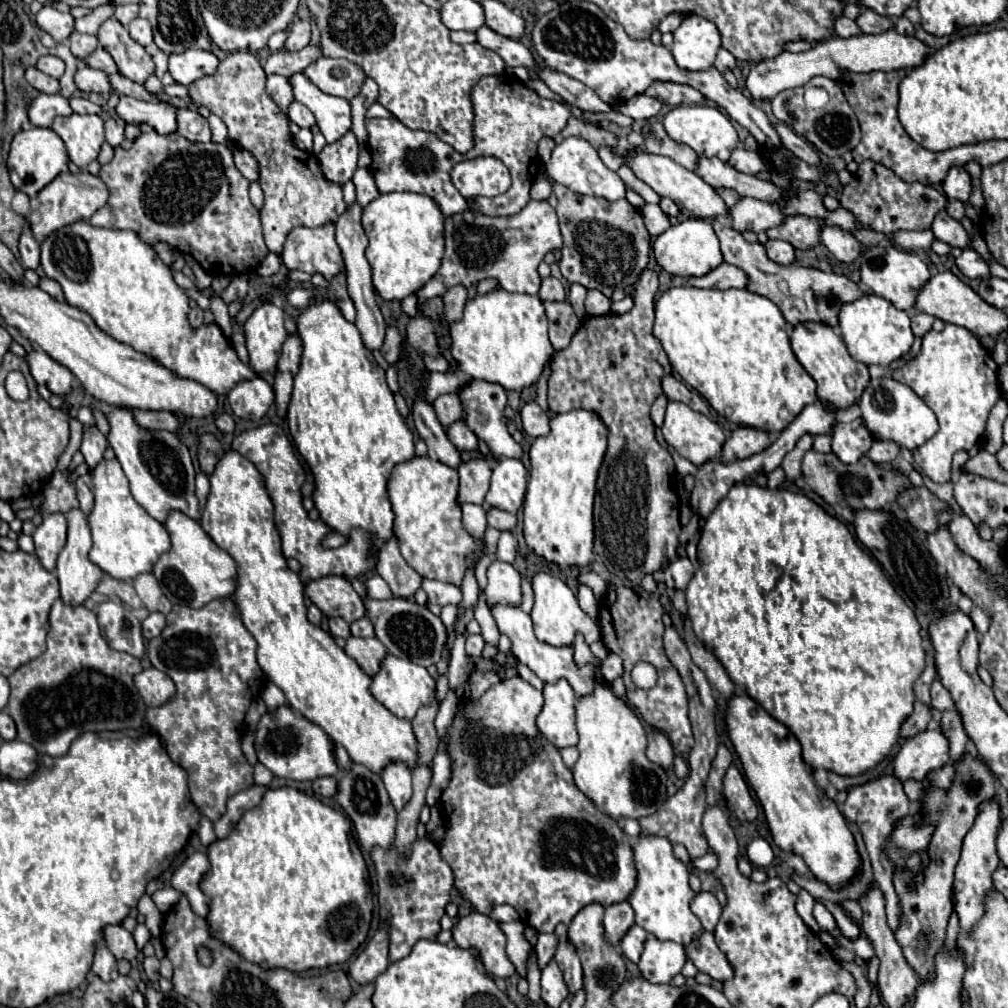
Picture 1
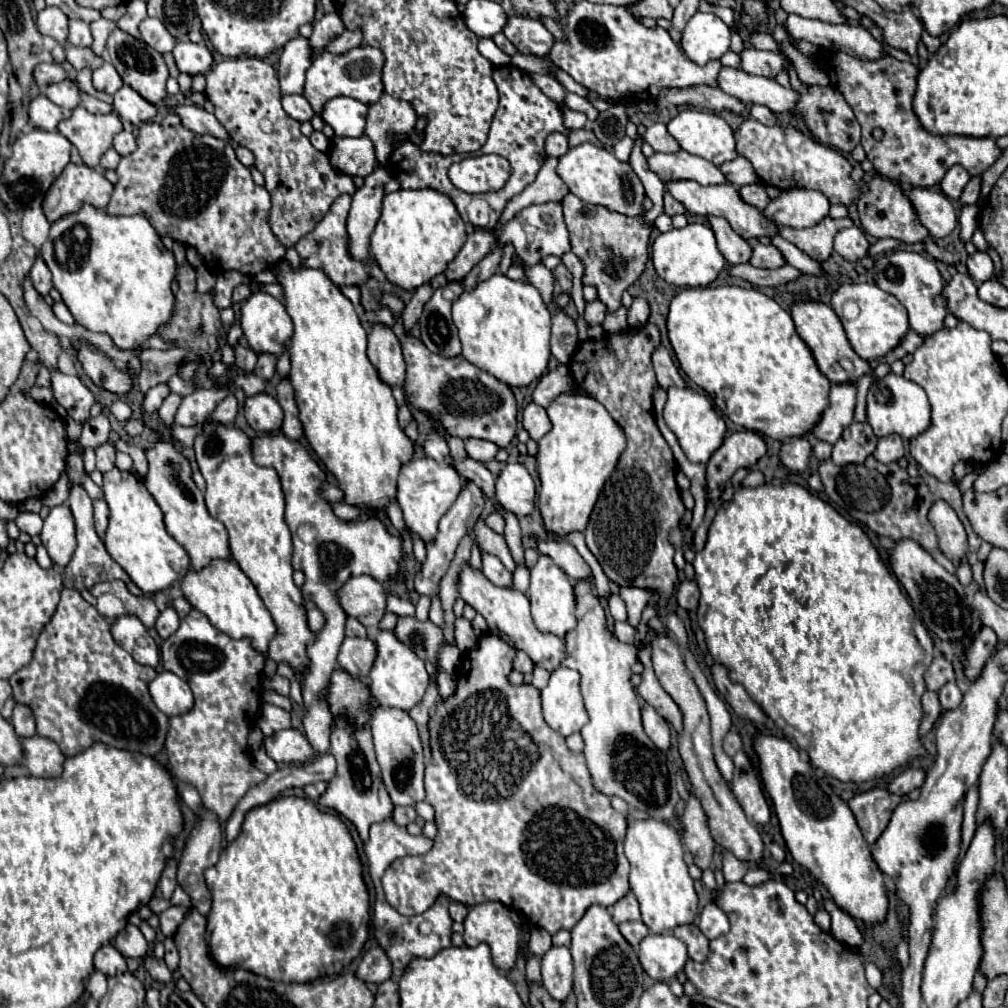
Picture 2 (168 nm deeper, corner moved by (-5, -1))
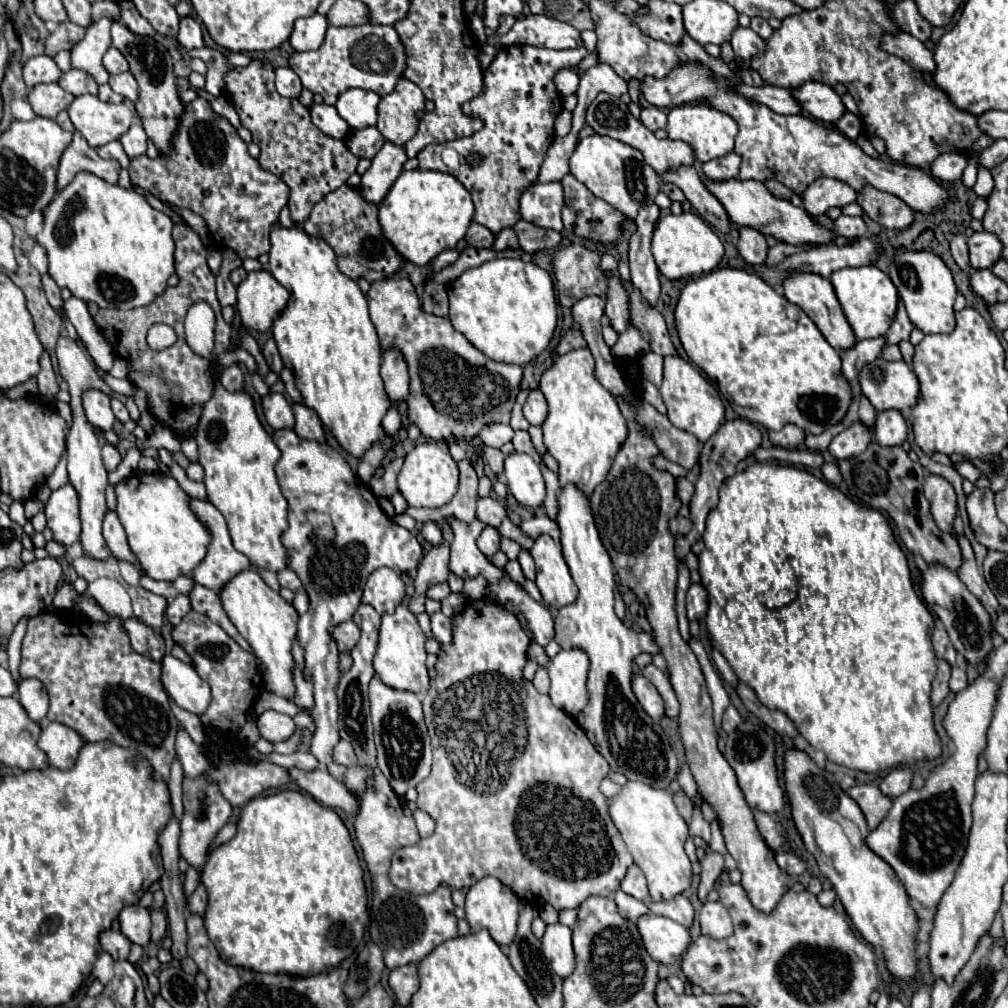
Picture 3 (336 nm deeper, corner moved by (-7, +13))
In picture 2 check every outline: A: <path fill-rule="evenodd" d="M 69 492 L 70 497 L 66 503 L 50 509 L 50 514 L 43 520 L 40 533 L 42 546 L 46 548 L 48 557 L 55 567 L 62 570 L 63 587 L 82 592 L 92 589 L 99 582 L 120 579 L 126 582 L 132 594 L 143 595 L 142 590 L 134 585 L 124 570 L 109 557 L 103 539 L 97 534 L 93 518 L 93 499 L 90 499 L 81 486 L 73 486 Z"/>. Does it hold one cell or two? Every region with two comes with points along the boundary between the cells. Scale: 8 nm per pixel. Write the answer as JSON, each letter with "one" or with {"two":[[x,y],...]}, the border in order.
{"A":{"two":[[66,502],[73,518],[76,544],[71,558],[60,568]]}}

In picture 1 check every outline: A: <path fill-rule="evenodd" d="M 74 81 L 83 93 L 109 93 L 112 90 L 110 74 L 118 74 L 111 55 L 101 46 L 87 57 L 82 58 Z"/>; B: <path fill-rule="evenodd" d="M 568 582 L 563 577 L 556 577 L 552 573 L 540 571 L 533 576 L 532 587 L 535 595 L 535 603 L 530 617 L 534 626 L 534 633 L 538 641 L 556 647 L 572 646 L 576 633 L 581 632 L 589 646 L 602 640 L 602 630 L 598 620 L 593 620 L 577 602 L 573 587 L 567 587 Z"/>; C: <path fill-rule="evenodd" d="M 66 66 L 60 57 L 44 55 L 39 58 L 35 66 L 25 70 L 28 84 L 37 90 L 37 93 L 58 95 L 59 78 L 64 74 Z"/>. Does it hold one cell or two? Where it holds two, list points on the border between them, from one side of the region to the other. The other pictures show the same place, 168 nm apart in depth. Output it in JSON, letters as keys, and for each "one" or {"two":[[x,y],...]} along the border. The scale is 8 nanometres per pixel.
{"A":{"two":[[81,64],[98,68],[109,74]]},"B":"one","C":{"two":[[34,66],[46,73],[57,80]]}}

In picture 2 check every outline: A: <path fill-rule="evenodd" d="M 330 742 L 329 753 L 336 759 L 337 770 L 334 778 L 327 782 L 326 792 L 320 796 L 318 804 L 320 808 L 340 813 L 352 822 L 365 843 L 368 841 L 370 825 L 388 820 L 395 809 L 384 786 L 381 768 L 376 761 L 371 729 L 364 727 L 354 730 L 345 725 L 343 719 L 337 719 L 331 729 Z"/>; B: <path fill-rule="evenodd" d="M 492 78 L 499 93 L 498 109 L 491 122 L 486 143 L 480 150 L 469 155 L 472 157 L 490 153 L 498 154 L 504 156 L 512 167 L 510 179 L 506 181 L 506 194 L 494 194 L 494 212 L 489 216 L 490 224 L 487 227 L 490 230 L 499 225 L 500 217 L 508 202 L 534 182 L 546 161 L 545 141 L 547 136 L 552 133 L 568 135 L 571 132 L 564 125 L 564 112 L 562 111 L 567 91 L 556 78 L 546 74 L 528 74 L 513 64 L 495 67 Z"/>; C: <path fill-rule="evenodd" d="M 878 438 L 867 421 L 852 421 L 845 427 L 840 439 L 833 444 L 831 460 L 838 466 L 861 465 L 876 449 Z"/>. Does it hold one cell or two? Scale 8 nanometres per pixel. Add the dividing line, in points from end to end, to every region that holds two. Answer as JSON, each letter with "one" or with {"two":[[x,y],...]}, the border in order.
{"A":"one","B":{"two":[[530,74],[531,80],[546,95],[561,106]]},"C":"one"}

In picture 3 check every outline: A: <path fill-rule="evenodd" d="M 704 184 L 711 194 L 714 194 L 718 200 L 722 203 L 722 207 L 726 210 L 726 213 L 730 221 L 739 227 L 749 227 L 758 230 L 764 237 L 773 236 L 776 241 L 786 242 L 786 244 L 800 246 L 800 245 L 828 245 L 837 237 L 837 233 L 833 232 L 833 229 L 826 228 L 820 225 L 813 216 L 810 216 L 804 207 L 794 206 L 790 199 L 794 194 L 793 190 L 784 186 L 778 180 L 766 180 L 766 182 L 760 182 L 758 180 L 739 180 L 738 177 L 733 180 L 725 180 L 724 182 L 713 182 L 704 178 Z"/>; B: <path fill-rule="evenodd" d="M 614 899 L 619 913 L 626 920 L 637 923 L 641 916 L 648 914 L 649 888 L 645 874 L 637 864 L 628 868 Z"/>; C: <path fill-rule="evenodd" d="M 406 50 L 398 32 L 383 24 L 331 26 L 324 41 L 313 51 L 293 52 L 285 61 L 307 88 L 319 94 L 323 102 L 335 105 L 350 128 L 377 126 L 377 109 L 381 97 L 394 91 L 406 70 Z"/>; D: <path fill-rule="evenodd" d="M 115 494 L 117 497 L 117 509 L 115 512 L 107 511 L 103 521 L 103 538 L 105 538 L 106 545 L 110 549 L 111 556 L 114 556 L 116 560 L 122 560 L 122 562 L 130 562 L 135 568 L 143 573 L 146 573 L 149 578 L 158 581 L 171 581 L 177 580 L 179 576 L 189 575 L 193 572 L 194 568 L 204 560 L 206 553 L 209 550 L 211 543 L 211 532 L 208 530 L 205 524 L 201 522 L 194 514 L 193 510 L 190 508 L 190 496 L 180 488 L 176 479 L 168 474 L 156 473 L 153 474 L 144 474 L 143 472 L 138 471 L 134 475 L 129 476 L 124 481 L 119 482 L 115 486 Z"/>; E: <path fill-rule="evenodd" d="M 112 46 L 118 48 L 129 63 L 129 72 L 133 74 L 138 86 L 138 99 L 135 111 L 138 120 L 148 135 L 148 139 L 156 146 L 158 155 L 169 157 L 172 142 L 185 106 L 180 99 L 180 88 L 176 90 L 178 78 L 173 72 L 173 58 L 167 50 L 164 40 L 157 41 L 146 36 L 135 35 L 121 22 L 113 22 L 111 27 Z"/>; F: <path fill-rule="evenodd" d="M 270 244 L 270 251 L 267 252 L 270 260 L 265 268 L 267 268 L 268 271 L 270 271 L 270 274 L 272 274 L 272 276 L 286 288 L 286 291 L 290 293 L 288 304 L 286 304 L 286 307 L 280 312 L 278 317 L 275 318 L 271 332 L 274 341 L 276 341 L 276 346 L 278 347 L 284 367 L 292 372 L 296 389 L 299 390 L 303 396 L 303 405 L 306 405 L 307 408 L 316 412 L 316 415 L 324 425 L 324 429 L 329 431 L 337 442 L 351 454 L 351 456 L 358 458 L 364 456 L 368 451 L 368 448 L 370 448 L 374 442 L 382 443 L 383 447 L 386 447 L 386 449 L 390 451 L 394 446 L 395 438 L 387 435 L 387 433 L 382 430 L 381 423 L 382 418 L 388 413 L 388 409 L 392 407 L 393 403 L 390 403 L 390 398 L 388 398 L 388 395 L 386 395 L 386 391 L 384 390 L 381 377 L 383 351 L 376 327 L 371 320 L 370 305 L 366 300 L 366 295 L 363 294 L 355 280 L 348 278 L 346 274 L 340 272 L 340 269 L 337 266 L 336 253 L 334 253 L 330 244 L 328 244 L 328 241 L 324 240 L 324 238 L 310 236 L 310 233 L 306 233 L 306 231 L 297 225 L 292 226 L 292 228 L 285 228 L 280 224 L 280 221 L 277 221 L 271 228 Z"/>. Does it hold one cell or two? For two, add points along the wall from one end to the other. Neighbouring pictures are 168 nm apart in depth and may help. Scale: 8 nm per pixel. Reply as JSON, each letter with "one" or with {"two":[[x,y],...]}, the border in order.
{"A":{"two":[[763,182],[765,187],[774,195],[789,200]]},"B":{"two":[[620,889],[633,896],[645,902]]},"C":{"two":[[381,96],[371,89],[349,87],[337,98],[335,105]]},"D":{"two":[[115,512],[124,530],[127,544],[139,562],[142,571]]},"E":"one","F":"one"}

